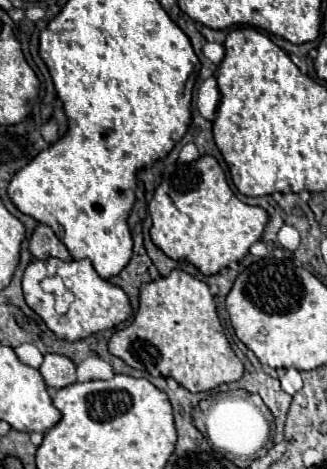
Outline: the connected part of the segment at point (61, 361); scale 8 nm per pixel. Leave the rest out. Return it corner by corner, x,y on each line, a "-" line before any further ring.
45,355
45,361
43,365
39,367
45,383
49,387
55,387
55,389
61,389
61,387
67,387
71,383
77,381
75,377
75,363
65,357
65,355

